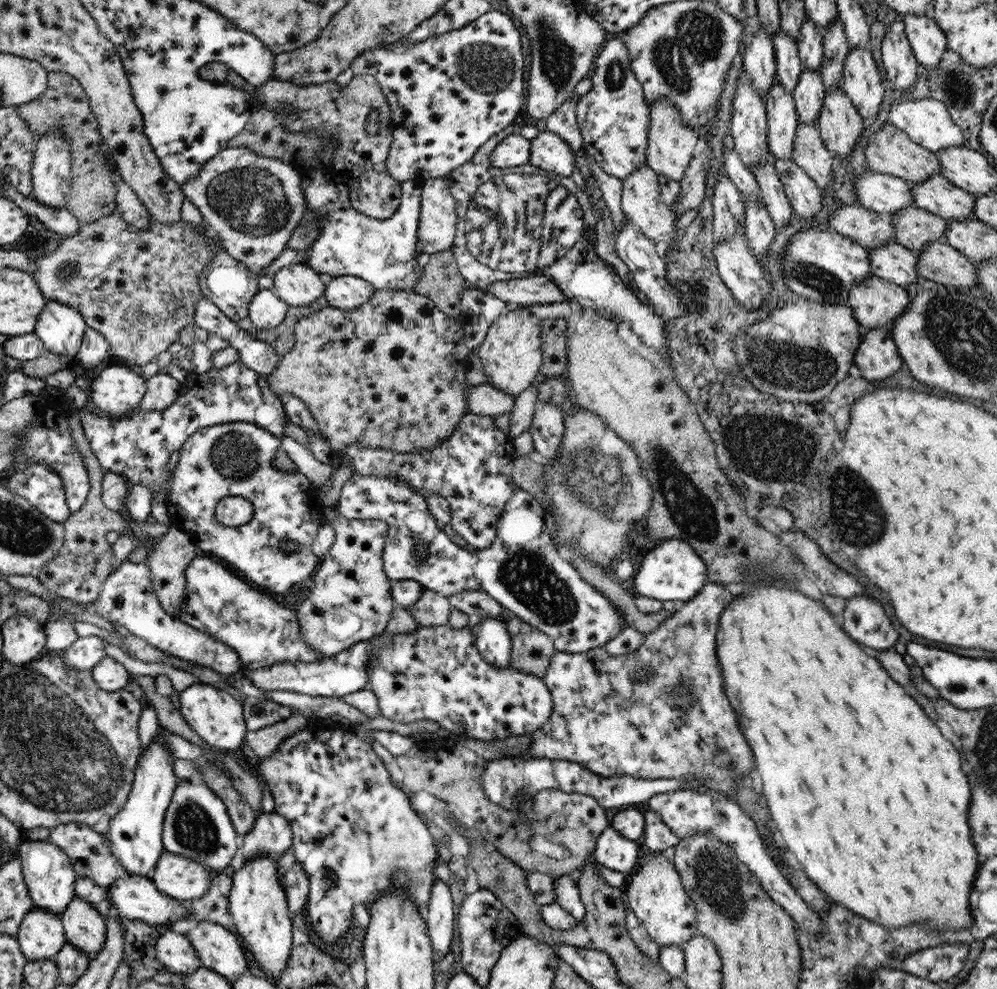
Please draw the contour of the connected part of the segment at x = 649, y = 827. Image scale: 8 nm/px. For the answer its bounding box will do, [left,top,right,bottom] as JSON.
[643,808,681,852]

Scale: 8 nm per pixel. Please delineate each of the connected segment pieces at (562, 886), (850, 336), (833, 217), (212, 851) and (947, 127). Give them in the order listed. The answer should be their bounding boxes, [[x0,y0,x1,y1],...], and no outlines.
[[554,874,586,923],[734,296,863,403],[828,204,896,249],[163,779,238,873],[888,99,966,155]]

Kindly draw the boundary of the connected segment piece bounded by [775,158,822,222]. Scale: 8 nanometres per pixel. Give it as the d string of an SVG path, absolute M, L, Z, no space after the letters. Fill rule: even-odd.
M775 160L775 169L796 216L812 222L820 214L822 192L794 160Z

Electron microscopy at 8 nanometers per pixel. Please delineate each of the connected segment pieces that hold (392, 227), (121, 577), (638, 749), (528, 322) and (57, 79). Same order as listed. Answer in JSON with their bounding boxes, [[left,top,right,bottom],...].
[[303,169,424,291],[95,561,242,676],[520,582,754,800],[474,305,543,396],[19,72,119,223]]

